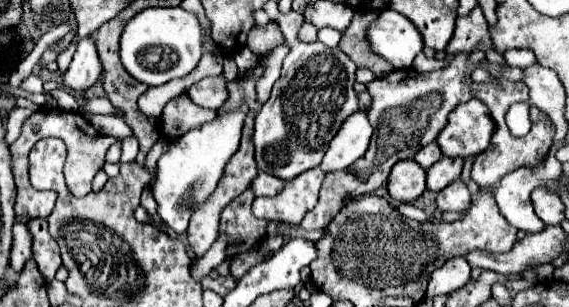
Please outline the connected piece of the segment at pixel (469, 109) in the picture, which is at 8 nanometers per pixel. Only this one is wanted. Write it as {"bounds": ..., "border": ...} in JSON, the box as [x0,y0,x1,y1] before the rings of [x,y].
{"bounds":[437,99,493,157],"border":[[[471,99],[459,105],[451,115],[443,131],[437,135],[443,157],[475,157],[489,147],[493,135],[493,121],[487,107],[479,99]]]}

